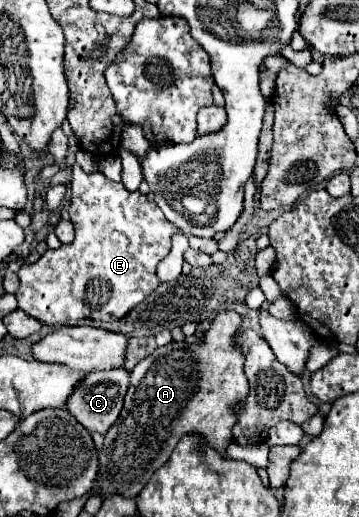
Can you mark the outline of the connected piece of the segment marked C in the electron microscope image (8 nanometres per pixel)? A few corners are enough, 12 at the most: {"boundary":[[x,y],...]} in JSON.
{"boundary":[[128,371],[90,373],[66,409],[104,433],[120,415]]}

